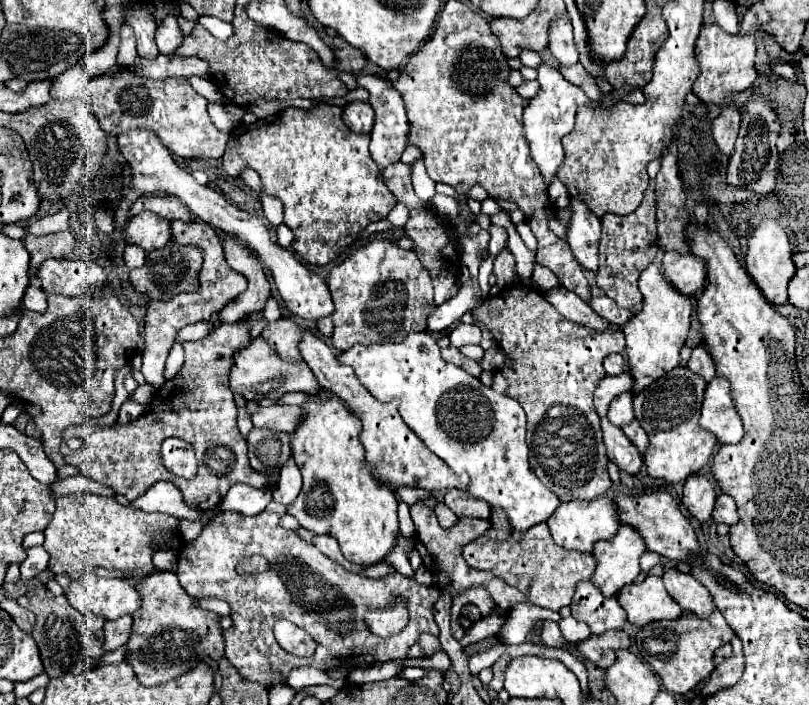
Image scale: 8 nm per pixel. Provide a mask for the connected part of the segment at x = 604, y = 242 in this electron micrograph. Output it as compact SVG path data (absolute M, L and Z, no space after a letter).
M659 160L651 161L647 165L647 172L651 183L645 191L645 197L641 205L635 209L635 213L629 215L613 215L605 213L601 217L601 241L599 241L599 269L597 269L597 285L605 291L607 297L611 297L619 307L631 309L643 301L643 295L637 287L641 271L647 269L647 265L653 263L653 257L657 253L657 221L655 221L655 175L660 171Z

